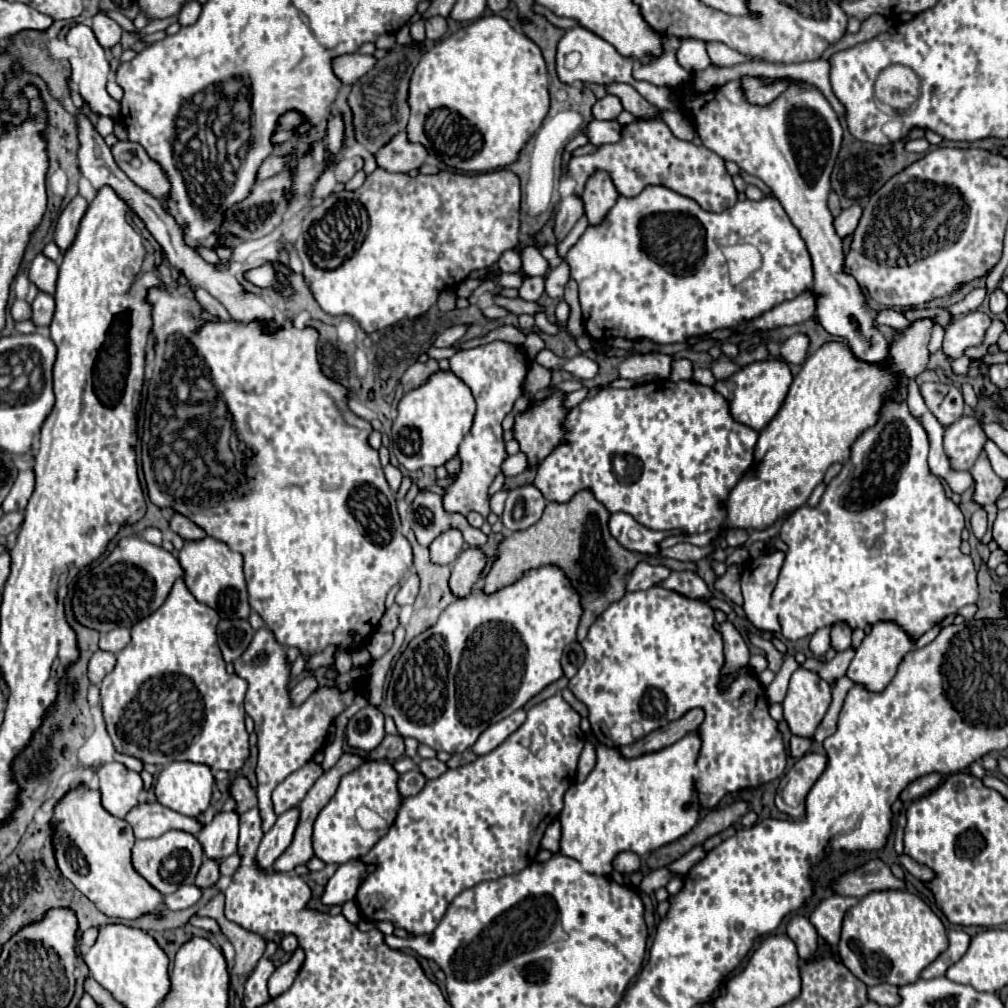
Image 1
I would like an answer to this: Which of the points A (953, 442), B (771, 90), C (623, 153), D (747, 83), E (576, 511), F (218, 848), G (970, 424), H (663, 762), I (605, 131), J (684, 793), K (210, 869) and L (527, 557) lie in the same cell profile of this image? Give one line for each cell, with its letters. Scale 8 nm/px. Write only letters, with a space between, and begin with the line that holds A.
A G
B D
C
E L
F
H J
I
K

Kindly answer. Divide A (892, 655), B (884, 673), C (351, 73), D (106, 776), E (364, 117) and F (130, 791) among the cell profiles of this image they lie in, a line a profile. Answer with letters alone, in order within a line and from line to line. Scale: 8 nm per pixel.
A B
C
D F
E

